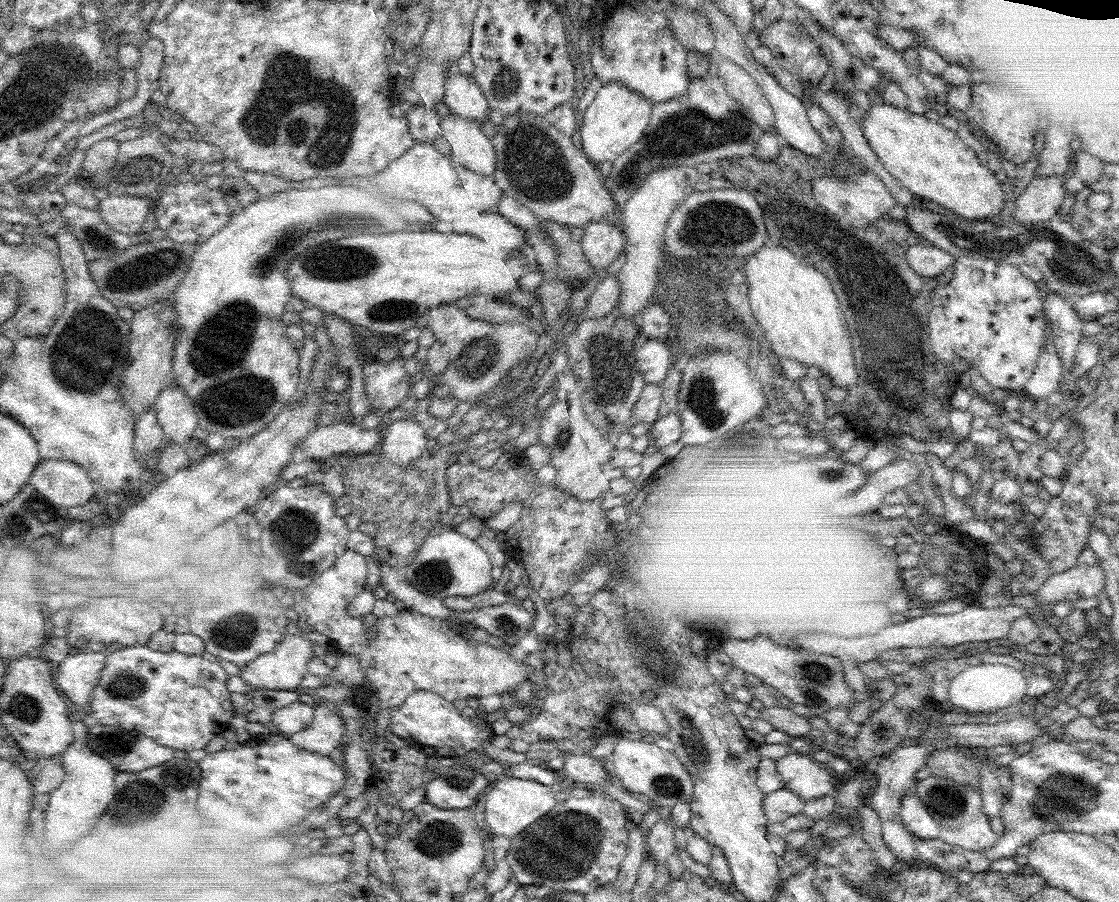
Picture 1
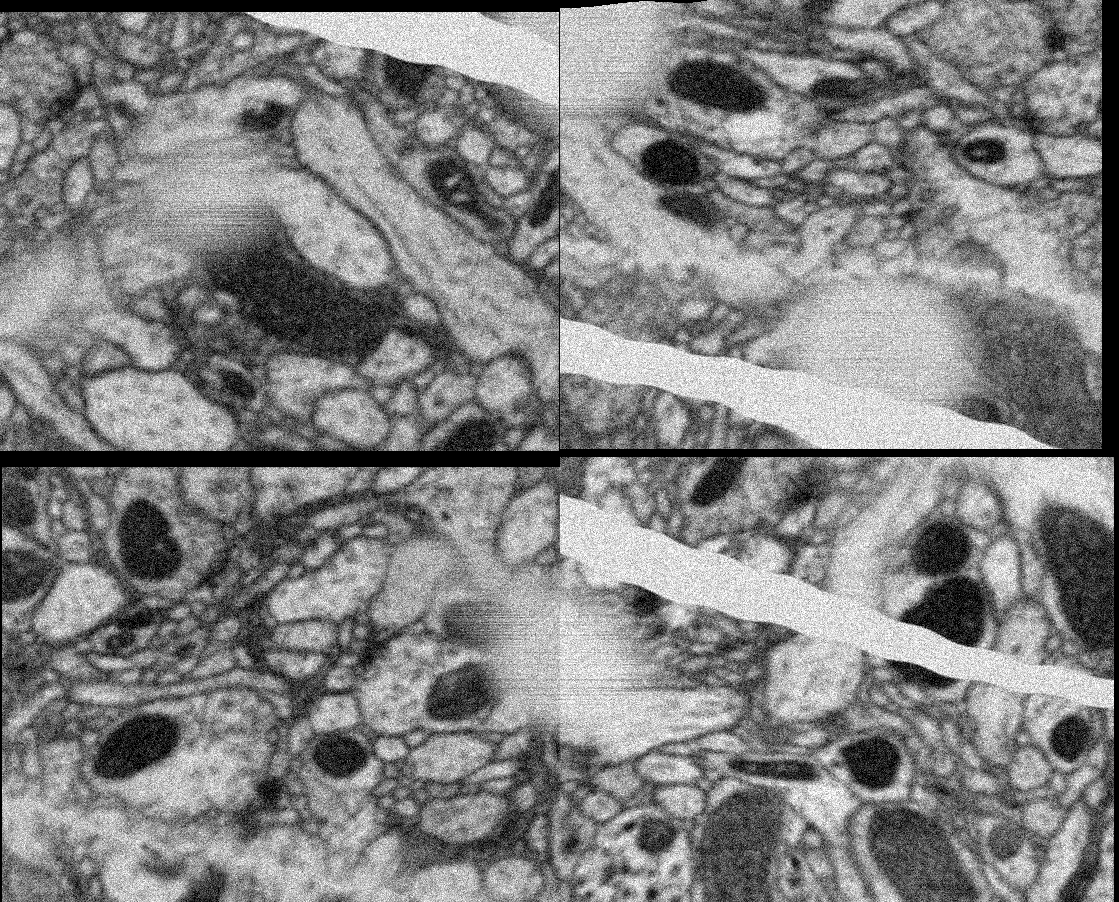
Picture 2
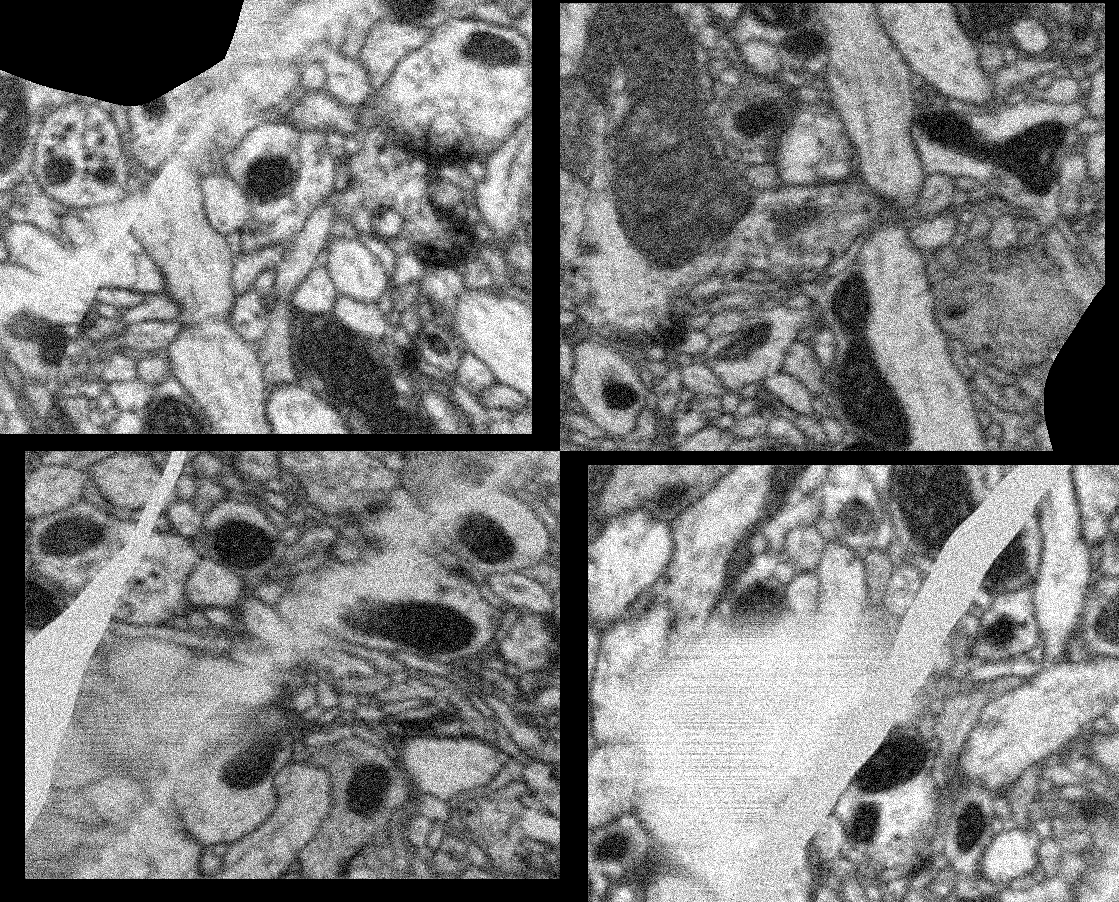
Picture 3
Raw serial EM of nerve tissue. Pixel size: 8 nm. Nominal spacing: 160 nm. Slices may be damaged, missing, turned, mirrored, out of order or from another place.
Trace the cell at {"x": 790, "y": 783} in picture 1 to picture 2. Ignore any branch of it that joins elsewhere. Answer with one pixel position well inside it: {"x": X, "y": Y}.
{"x": 855, "y": 182}

